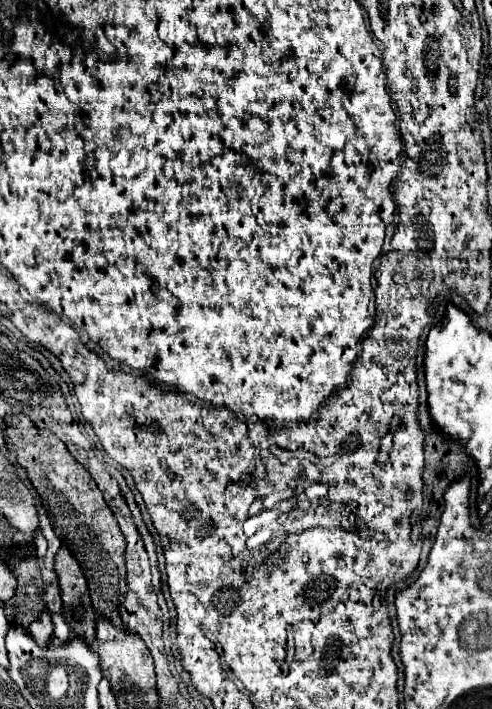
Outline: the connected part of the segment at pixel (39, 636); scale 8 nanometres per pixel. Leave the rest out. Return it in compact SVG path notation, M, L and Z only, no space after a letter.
M44 611L36 621L32 621L28 625L28 633L34 637L34 641L42 647L46 647L52 639L52 631L54 631L54 625L52 625L52 617L48 611Z

